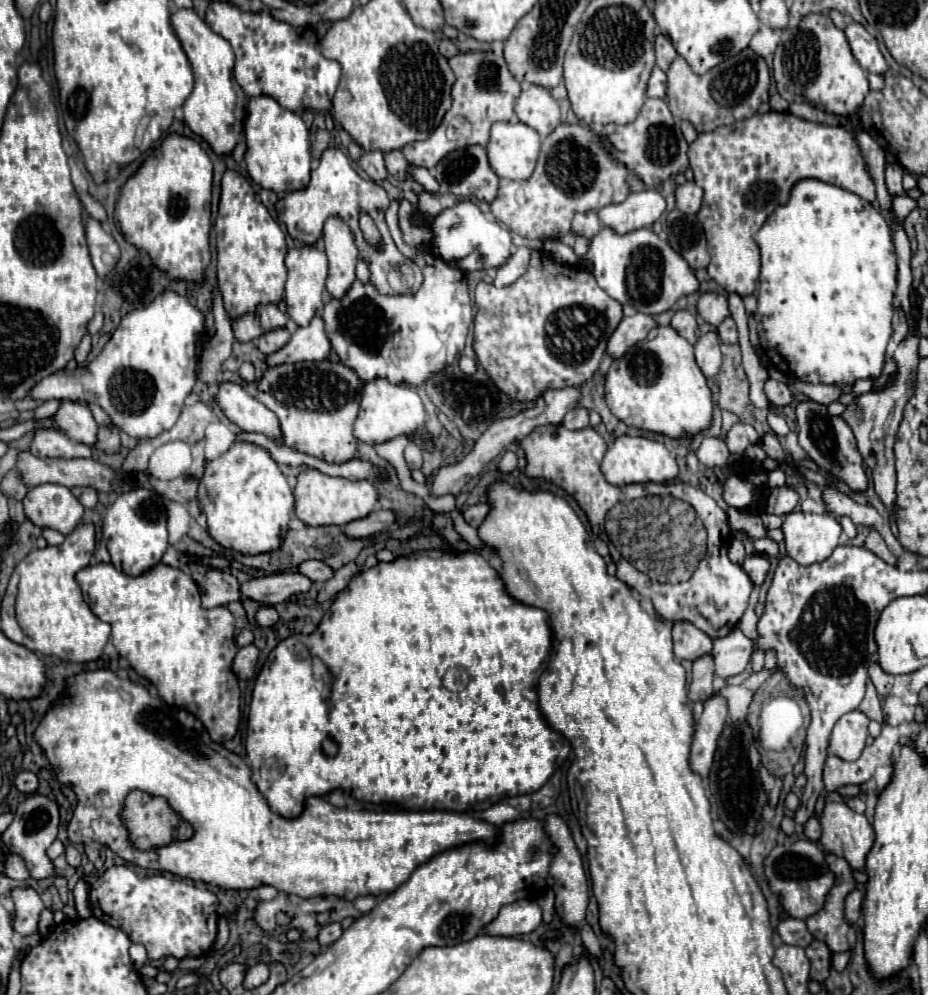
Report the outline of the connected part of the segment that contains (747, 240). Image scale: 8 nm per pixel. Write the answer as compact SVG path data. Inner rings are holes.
M768 111L764 115L756 113L750 119L742 119L738 123L718 127L710 133L700 133L698 139L690 145L688 159L694 171L694 181L704 189L704 199L702 199L702 209L698 211L698 219L704 227L708 239L708 251L712 257L708 265L708 275L720 287L724 287L726 293L738 293L742 299L756 291L756 283L760 275L760 251L752 235L762 227L766 217L778 205L788 201L790 189L796 181L812 177L842 187L846 191L852 191L866 201L876 199L874 183L864 167L856 139L848 129L804 121L788 111L786 113Z

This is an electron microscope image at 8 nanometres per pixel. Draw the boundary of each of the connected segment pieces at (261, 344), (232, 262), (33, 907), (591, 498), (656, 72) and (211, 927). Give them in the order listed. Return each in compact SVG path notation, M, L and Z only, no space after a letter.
M278 327L278 329L266 331L264 335L258 337L258 349L260 349L264 355L268 355L268 353L278 351L282 345L286 345L288 339L290 339L288 327Z
M228 169L222 179L222 197L214 223L218 241L218 285L230 319L250 313L260 303L278 303L284 297L286 241L268 209L256 201L246 177Z
M14 887L10 891L14 901L14 929L20 935L30 935L38 929L38 917L44 907L40 895L30 887Z
M542 425L536 427L532 435L522 439L522 447L526 451L526 461L528 461L526 475L542 477L562 487L584 509L590 525L594 527L594 533L602 529L606 513L618 503L618 487L610 485L600 471L600 461L606 451L606 441L592 427L570 431L564 425Z
M660 67L652 69L646 95L648 97L664 97L666 95L666 73Z
M110 867L90 887L90 907L96 919L122 929L132 943L142 943L148 959L164 957L200 957L206 955L218 931L218 897L208 889L198 889L190 883L152 875L138 879L128 867Z

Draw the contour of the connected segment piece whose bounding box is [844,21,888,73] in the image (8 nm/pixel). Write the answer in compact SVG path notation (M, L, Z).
M850 21L848 27L844 29L844 33L846 33L850 49L862 69L866 69L870 73L884 73L888 69L888 65L878 49L878 41L860 23Z

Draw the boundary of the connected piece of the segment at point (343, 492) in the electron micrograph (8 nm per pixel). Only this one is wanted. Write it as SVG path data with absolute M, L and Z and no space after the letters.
M304 469L294 487L294 515L310 527L318 525L346 525L366 517L376 507L376 487L372 481L350 481L342 477L328 477L316 469Z

